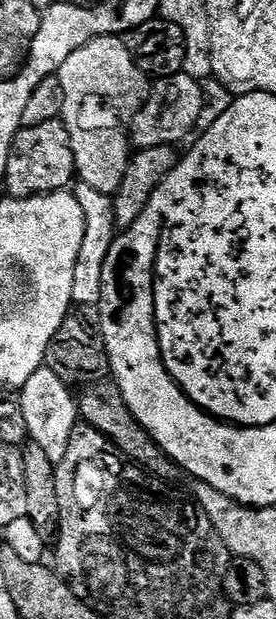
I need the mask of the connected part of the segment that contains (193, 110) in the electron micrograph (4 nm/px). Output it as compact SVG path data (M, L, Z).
M184 70L174 76L160 77L150 87L143 106L135 114L131 125L131 144L134 149L155 146L180 145L180 140L192 130L205 108L205 92L202 81L188 76Z

